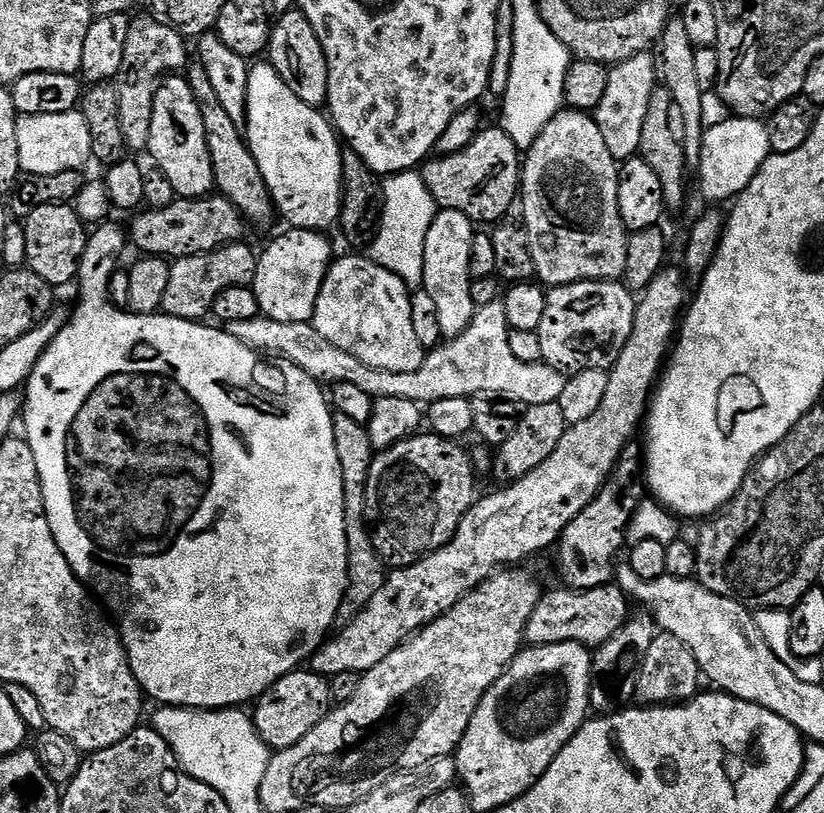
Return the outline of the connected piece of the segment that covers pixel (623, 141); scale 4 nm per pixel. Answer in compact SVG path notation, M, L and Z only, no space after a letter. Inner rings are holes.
M643 52L626 62L615 65L610 71L606 94L596 107L594 119L602 138L617 162L631 160L640 151L642 126L646 123L646 110L650 110L650 98L658 86L658 60L655 55Z

